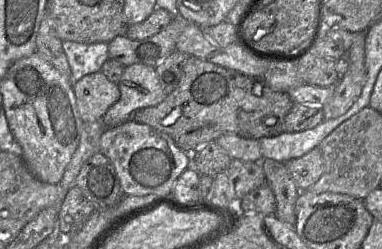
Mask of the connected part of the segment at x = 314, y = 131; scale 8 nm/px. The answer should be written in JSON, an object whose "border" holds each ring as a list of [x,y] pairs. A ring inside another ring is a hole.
{"border":[[[347,111],[344,115],[324,120],[316,127],[295,132],[283,132],[276,137],[259,139],[262,157],[264,159],[273,159],[285,163],[289,160],[300,158],[309,151],[319,146],[320,143],[333,131],[343,120],[348,120]]]}

